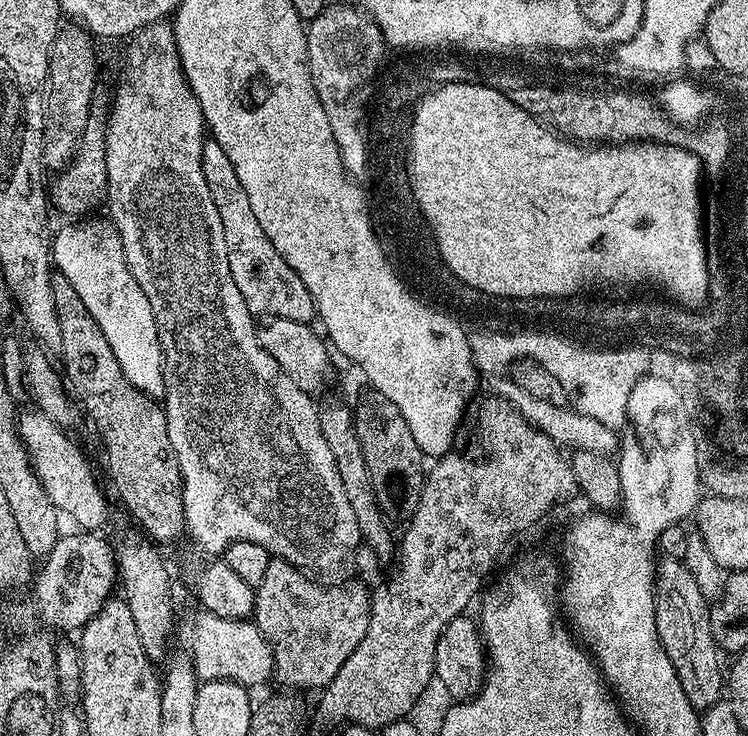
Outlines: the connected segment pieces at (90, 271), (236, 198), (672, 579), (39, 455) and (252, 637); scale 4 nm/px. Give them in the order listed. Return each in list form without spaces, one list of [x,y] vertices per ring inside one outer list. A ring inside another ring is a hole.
[[[80,218],[75,222],[68,222],[60,233],[52,236],[52,259],[55,271],[66,274],[74,290],[78,290],[82,302],[86,302],[86,310],[90,310],[102,334],[106,334],[106,340],[110,342],[110,348],[114,350],[114,356],[118,358],[118,364],[122,366],[122,372],[126,374],[128,381],[147,396],[163,397],[164,355],[158,338],[158,326],[154,322],[154,310],[150,310],[150,302],[146,294],[142,294],[142,286],[138,286],[134,274],[130,274],[130,266],[122,250],[122,238],[111,219],[92,219],[96,218]]]
[[[211,138],[204,141],[202,172],[206,174],[206,186],[210,186],[210,198],[214,198],[214,206],[218,206],[218,214],[222,218],[230,274],[234,274],[234,282],[238,290],[242,290],[249,310],[253,314],[260,315],[261,312],[264,318],[309,323],[316,316],[316,299],[310,290],[306,290],[306,282],[302,282],[286,258],[278,254],[274,242],[270,242],[266,230],[262,230],[258,223],[258,218],[254,218],[250,198],[246,198],[246,190],[242,182],[238,182],[238,170],[234,170],[230,158],[226,158],[226,150],[222,150],[222,146]]]
[[[663,557],[657,569],[655,624],[679,682],[697,711],[705,712],[721,701],[726,680],[720,672],[720,651],[710,625],[711,605],[683,561]]]
[[[39,410],[21,411],[18,416],[20,438],[24,441],[29,456],[32,458],[40,481],[50,494],[58,511],[68,516],[84,530],[100,530],[108,520],[108,500],[92,473],[92,464],[84,457],[84,452],[68,437],[69,433],[55,424],[48,413]]]
[[[201,611],[192,624],[192,659],[190,665],[199,681],[229,680],[255,689],[255,684],[264,684],[274,676],[276,663],[270,642],[251,619],[231,620],[218,618]]]

